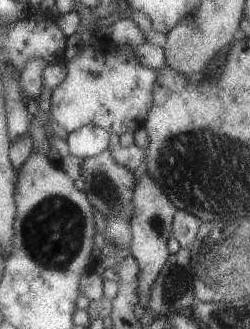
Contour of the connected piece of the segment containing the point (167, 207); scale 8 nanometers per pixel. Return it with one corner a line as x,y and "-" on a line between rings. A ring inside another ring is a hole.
147,172
137,177
132,205
134,209
130,218
130,252
139,265
138,303
145,308
150,299
150,288
170,255
167,240
172,236
172,218
177,208

